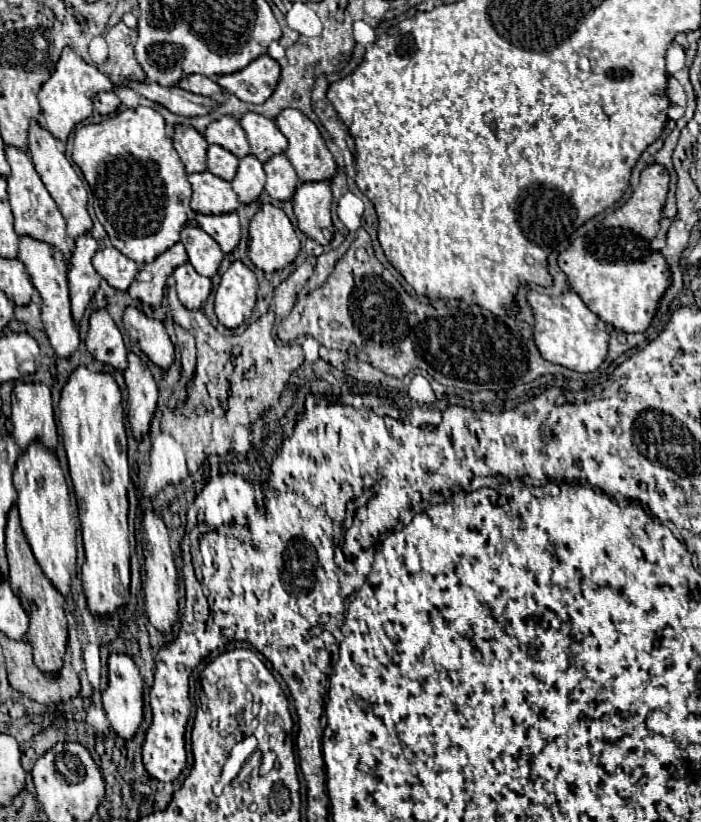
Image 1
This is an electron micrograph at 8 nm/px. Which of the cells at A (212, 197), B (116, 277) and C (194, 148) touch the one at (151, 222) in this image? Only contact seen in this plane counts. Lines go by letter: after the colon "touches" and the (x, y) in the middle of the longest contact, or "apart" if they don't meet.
A: touches (190, 195)
B: touches (125, 256)
C: touches (179, 157)

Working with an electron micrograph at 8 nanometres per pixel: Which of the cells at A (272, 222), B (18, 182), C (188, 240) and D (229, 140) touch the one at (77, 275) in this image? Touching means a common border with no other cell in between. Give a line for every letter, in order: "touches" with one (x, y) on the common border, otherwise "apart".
A: apart
B: touches (70, 255)
C: apart
D: apart

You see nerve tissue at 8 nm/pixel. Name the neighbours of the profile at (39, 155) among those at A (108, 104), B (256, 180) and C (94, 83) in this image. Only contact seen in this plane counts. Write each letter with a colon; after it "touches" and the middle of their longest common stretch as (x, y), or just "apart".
A: apart
B: apart
C: touches (51, 134)

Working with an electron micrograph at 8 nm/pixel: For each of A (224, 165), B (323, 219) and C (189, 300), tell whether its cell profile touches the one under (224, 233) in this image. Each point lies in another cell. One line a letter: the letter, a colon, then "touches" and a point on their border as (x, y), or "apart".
A: apart
B: apart
C: apart

